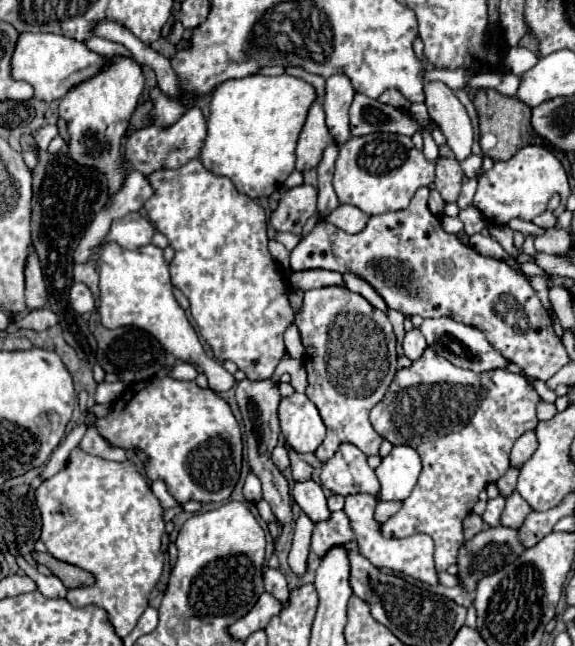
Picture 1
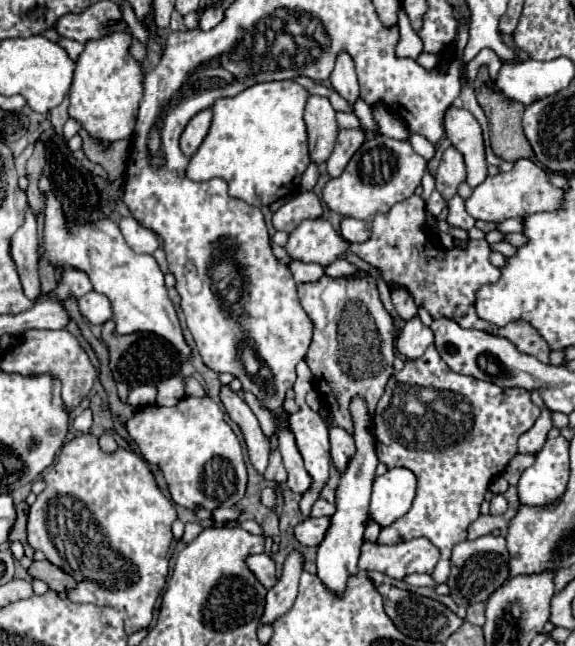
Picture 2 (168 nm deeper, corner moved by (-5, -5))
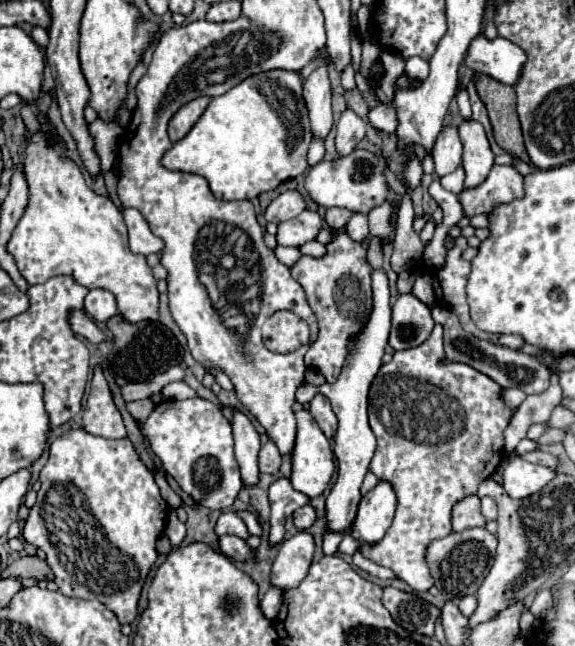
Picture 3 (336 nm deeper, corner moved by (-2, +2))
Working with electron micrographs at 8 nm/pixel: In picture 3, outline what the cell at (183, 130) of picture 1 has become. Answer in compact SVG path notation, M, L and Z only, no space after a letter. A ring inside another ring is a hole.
M199 97L199 99L193 99L191 103L183 105L169 123L169 139L173 143L181 141L191 131L191 127L199 121L199 117L205 113L207 105L209 105L209 97Z

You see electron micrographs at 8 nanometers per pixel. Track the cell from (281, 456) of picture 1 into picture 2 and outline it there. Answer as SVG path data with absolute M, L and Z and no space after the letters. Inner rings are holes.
M274 448L274 450L270 452L270 462L268 462L268 468L266 468L266 472L264 472L264 478L284 484L284 482L286 482L286 476L288 476L288 474L286 474L286 468L284 468L284 464L282 464L282 456L280 456L280 452Z

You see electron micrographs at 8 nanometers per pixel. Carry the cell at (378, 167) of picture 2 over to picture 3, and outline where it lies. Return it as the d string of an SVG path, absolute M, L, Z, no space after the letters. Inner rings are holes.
M355 149L347 157L341 157L335 161L321 161L315 167L311 167L305 187L311 199L321 207L327 207L327 209L345 207L353 213L367 215L371 209L379 207L389 195L389 185L385 177L387 167L389 167L389 161L383 155L377 155L365 149Z

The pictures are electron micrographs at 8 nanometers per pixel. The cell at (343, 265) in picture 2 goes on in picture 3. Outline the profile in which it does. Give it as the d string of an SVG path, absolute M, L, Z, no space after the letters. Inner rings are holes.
M311 241L311 243L305 243L305 245L301 247L301 253L303 253L303 255L309 255L309 257L323 257L323 255L327 255L327 249L325 249L325 245L319 243L319 241Z

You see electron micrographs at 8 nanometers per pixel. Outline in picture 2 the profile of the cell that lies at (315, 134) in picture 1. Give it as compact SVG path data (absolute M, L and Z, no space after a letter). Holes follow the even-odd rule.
M310 96L304 112L304 122L310 138L310 158L312 162L322 164L332 154L332 148L338 136L336 112L330 106L328 98Z

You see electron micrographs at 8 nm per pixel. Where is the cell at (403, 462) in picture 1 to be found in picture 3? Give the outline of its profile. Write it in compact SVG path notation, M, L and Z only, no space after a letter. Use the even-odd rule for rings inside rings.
M381 479L375 485L375 489L363 495L355 523L351 527L351 535L363 543L379 541L393 521L395 507L397 507L395 489L389 481Z

